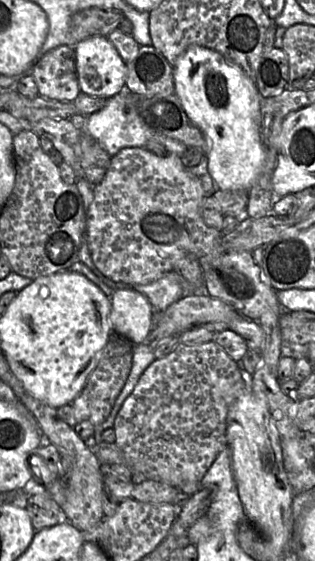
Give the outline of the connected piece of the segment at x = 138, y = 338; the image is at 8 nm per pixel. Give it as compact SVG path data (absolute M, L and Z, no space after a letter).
M116 289L111 298L112 333L127 338L134 345L145 343L153 329L153 313L144 294L134 289Z

